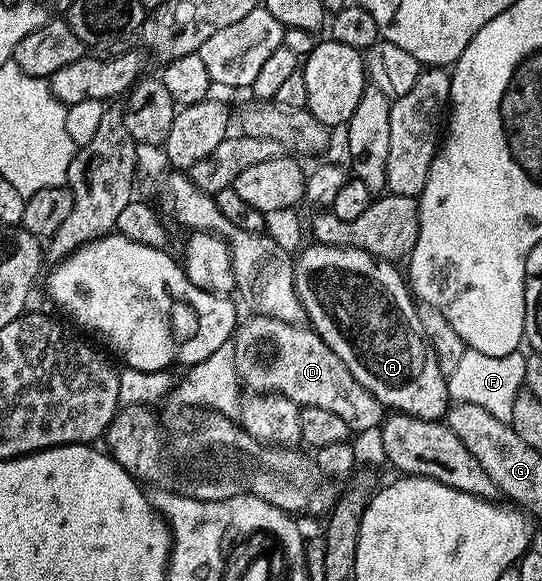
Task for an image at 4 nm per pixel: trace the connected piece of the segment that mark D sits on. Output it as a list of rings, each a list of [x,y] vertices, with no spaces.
[[[253,314],[238,325],[232,339],[238,379],[250,391],[259,394],[282,394],[302,408],[327,408],[347,420],[350,431],[376,431],[387,417],[386,407],[327,348],[327,344],[308,325],[287,324],[265,314]]]

